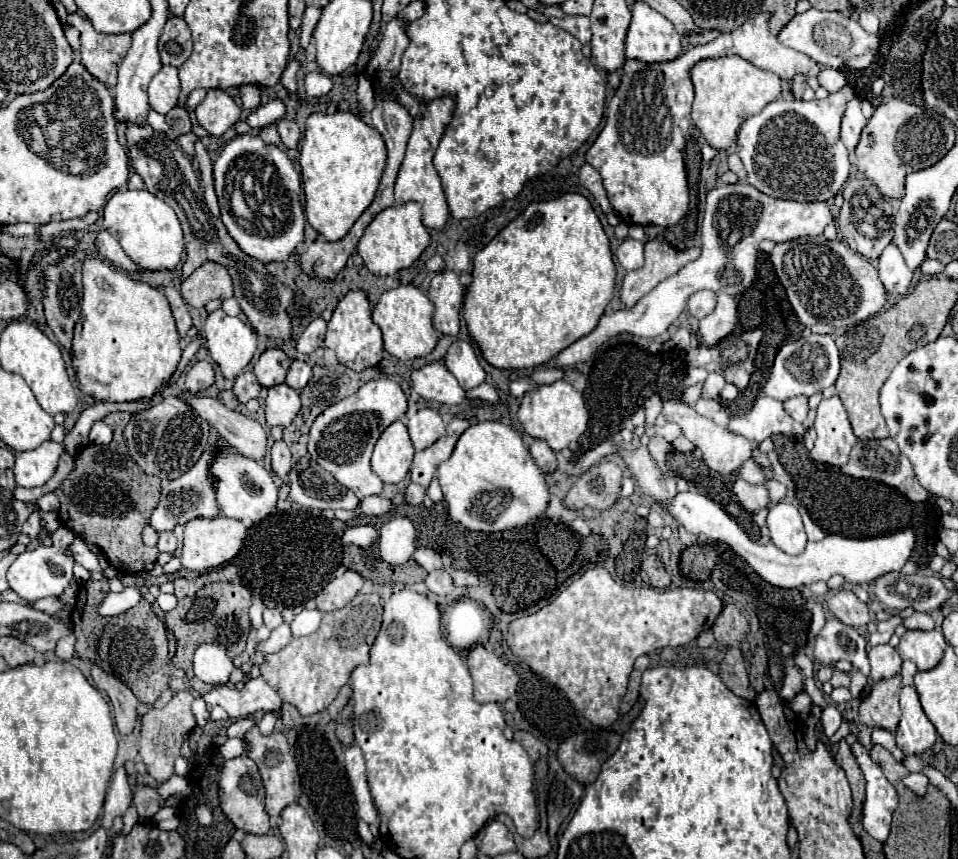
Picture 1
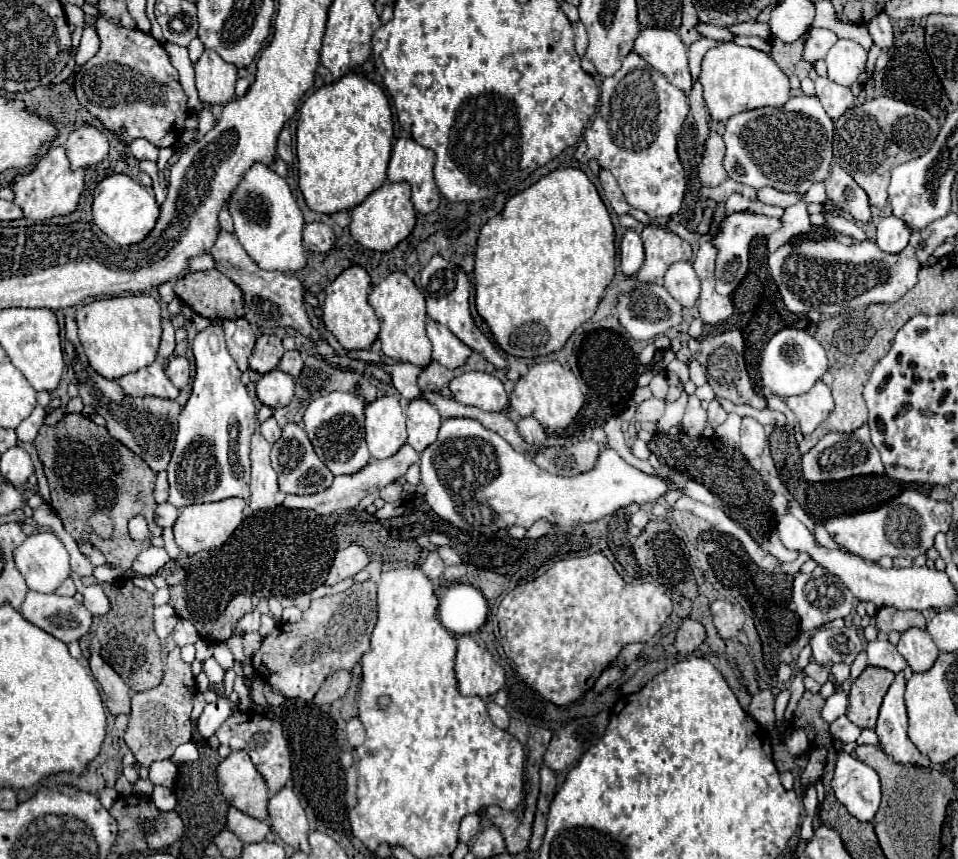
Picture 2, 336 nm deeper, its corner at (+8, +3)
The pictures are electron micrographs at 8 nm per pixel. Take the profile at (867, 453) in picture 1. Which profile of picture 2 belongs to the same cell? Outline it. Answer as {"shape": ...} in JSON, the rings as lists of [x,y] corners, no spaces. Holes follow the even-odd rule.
{"shape":[[[863,425],[857,431],[849,433],[829,433],[825,435],[811,451],[803,455],[803,477],[807,481],[835,481],[847,479],[853,475],[869,475],[869,473],[883,473],[885,467],[881,465],[881,457],[871,443],[869,427]]]}

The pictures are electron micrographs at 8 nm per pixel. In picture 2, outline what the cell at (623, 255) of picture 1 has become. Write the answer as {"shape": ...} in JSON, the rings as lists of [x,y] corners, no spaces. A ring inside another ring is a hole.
{"shape":[[[627,229],[623,239],[621,239],[621,271],[627,277],[633,277],[637,269],[643,265],[645,253],[643,253],[643,243],[637,231]]]}

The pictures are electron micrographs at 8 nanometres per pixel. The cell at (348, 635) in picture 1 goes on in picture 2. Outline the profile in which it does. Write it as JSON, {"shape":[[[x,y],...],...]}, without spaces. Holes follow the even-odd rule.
{"shape":[[[369,579],[363,583],[355,583],[353,587],[349,587],[343,593],[313,599],[311,609],[303,613],[303,619],[299,623],[293,623],[293,625],[283,623],[271,635],[267,635],[263,639],[261,649],[253,655],[253,667],[255,667],[257,675],[265,683],[275,687],[281,695],[285,695],[287,699],[301,699],[307,703],[313,701],[313,697],[315,697],[319,685],[325,681],[325,677],[329,677],[337,669],[351,671],[353,665],[369,649],[369,637],[371,637],[371,631],[377,621],[377,597],[375,595],[377,595],[377,585]]]}

